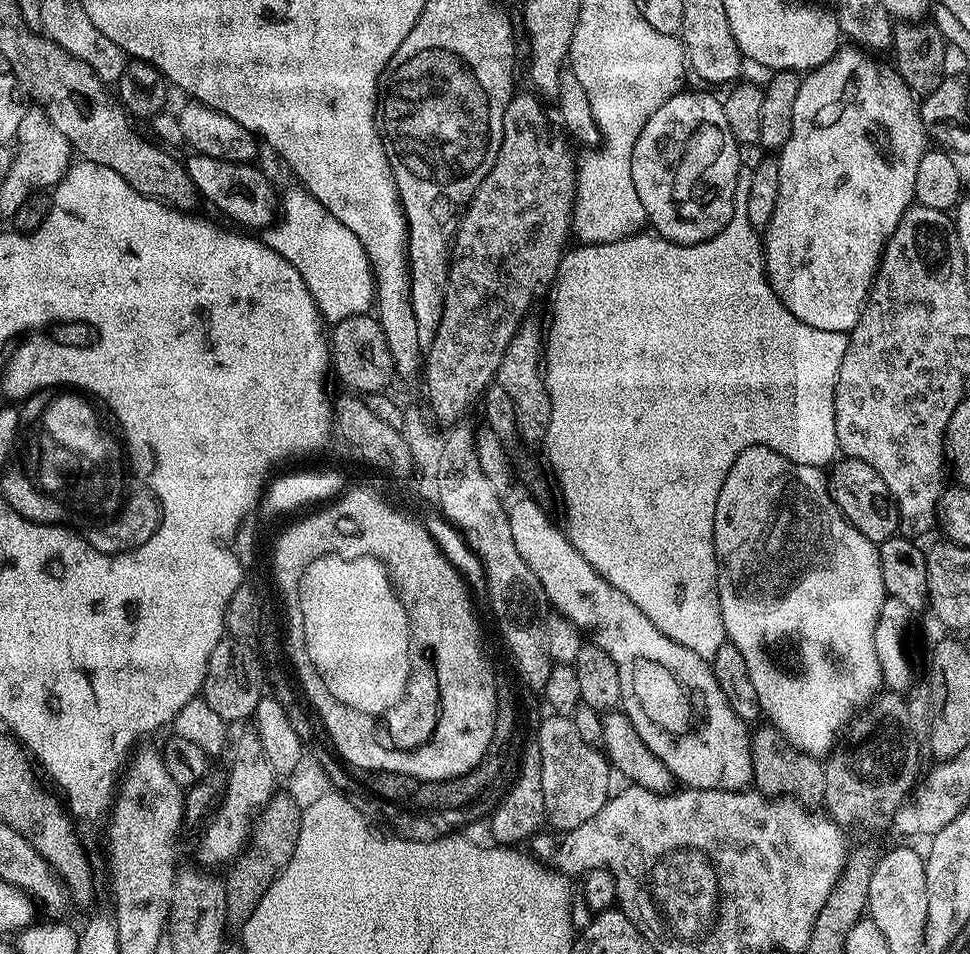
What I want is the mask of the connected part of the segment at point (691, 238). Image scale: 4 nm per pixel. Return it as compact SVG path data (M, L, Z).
M688 91L677 92L665 104L658 106L658 110L654 110L654 114L650 114L650 122L646 122L646 126L642 126L642 134L638 134L638 142L634 142L634 154L630 158L630 174L634 178L634 190L638 190L638 198L642 198L642 206L648 215L648 224L656 227L653 229L664 239L673 240L675 244L697 244L708 240L711 236L717 236L728 225L734 214L735 180L738 178L738 170L742 166L742 160L740 160L742 148L736 143L734 134L730 134L730 125L726 122L723 103L719 99L715 100L708 92Z

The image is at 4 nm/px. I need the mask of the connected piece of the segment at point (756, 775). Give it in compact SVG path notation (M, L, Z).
M774 726L760 728L751 733L752 780L765 796L773 798L795 798L801 802L823 801L826 790L824 765L815 756L798 750Z

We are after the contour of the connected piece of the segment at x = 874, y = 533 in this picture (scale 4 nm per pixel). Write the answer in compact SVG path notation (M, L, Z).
M840 458L831 465L830 471L826 479L832 503L836 505L840 515L854 526L854 530L862 534L862 538L878 546L900 532L900 509L892 499L886 482L882 482L882 477L878 475L878 470L874 470L874 466L866 466L866 462L861 460Z

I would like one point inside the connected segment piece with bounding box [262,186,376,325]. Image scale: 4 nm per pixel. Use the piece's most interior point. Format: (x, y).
(331, 260)

